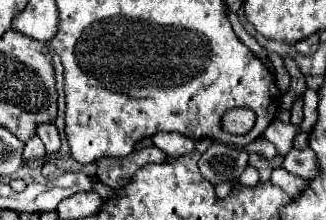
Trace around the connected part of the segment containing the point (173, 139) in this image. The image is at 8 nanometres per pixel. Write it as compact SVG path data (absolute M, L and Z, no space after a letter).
M157 133L153 139L153 145L165 151L169 157L181 157L189 153L195 147L195 141L189 137L181 137L177 133Z

